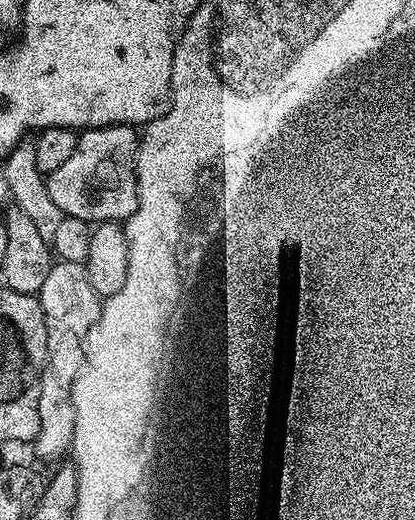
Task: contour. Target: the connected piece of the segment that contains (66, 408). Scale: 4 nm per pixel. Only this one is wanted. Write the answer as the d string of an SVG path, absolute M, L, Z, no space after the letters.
M59 260L53 261L38 297L46 320L46 360L38 388L38 432L34 447L42 461L56 464L61 461L60 456L67 455L72 448L76 423L72 389L83 367L88 330L98 320L102 299L88 280L85 263Z

